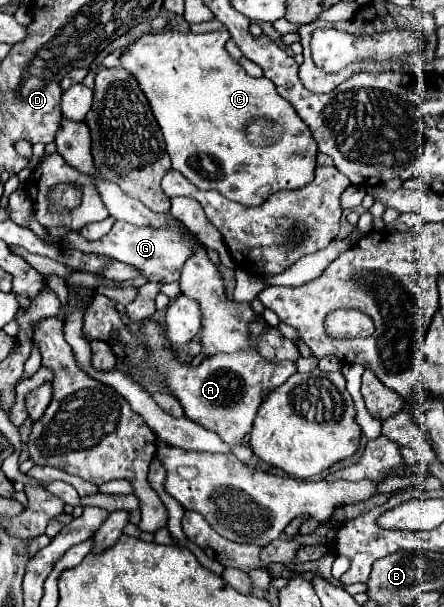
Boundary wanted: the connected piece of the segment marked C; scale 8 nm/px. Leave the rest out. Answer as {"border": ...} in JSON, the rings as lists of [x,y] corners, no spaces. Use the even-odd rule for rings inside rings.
{"border":[[[225,28],[205,34],[191,32],[155,32],[145,34],[133,42],[123,54],[123,68],[137,76],[141,90],[145,92],[153,114],[165,136],[167,152],[171,156],[173,168],[181,172],[191,184],[199,190],[217,190],[225,198],[239,202],[243,206],[259,206],[269,196],[281,190],[297,190],[309,184],[315,178],[315,158],[317,142],[311,136],[311,130],[297,116],[295,108],[277,94],[269,78],[249,76],[239,62],[235,62],[227,50],[225,42],[229,32]],[[255,118],[267,118],[281,124],[283,134],[273,146],[253,146],[247,140],[247,124]]]}

